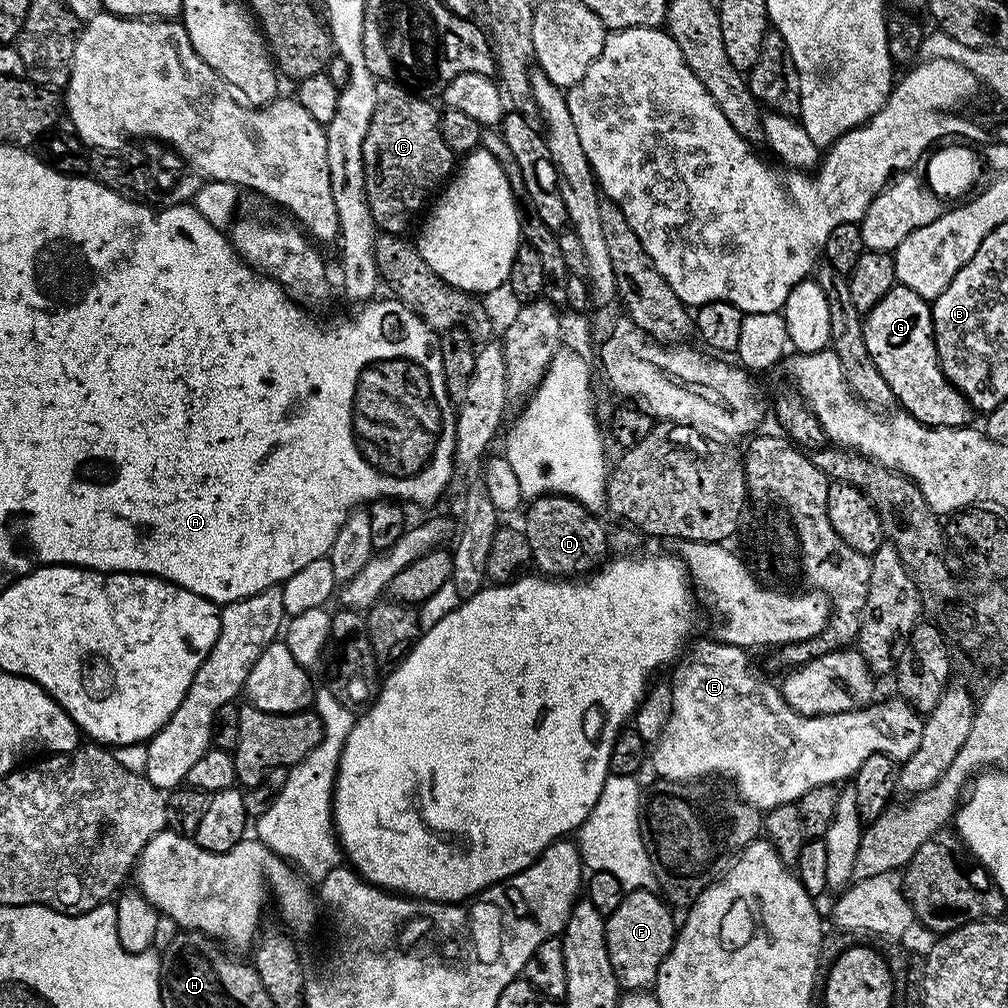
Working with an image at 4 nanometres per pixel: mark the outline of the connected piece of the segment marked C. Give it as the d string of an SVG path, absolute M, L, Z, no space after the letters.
M390 80L377 83L377 105L362 154L369 210L385 233L403 233L403 228L421 215L420 207L453 175L454 154L442 138L440 112L432 104L431 99L421 98L402 84Z

